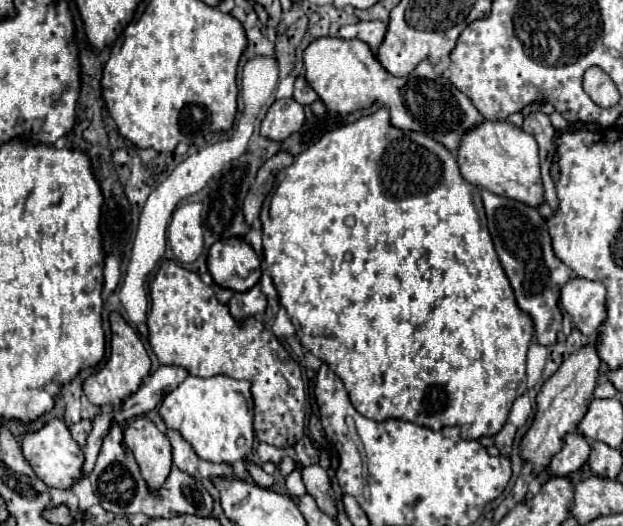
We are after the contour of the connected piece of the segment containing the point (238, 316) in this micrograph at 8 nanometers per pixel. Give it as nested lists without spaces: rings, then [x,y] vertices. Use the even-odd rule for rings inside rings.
[[[259,284],[247,292],[235,292],[229,302],[229,310],[237,322],[243,322],[245,318],[255,316],[259,312],[265,312],[265,306],[267,306],[267,298],[261,292]]]

